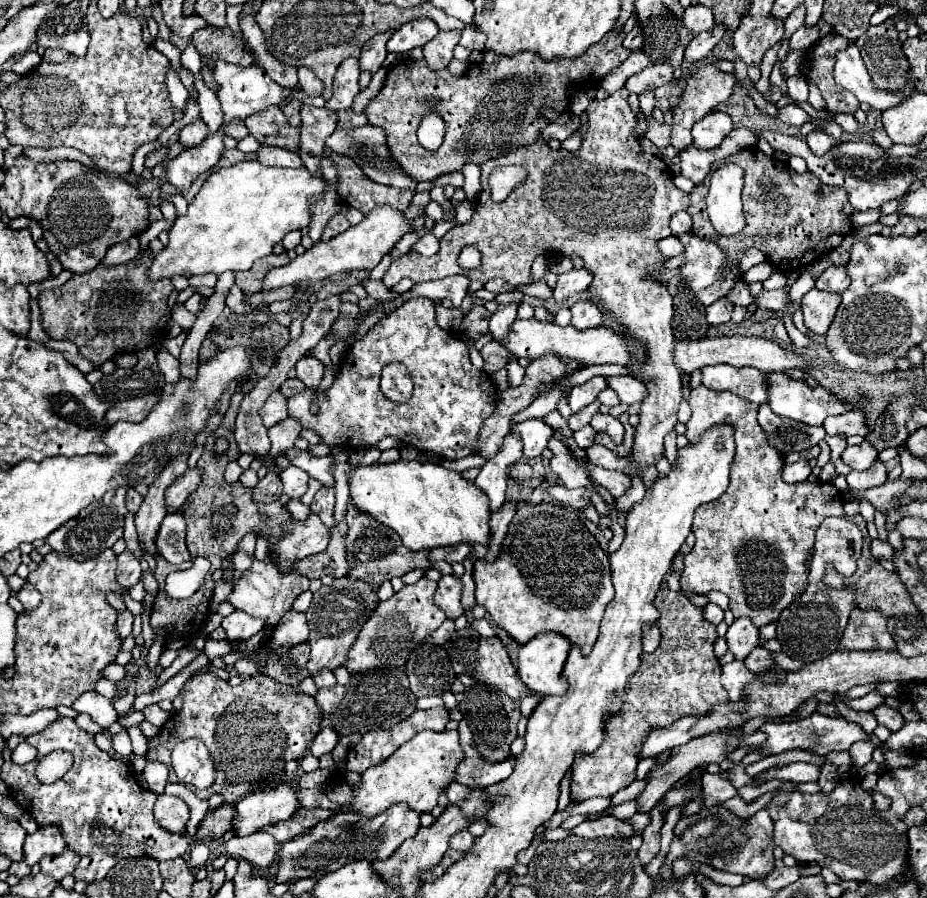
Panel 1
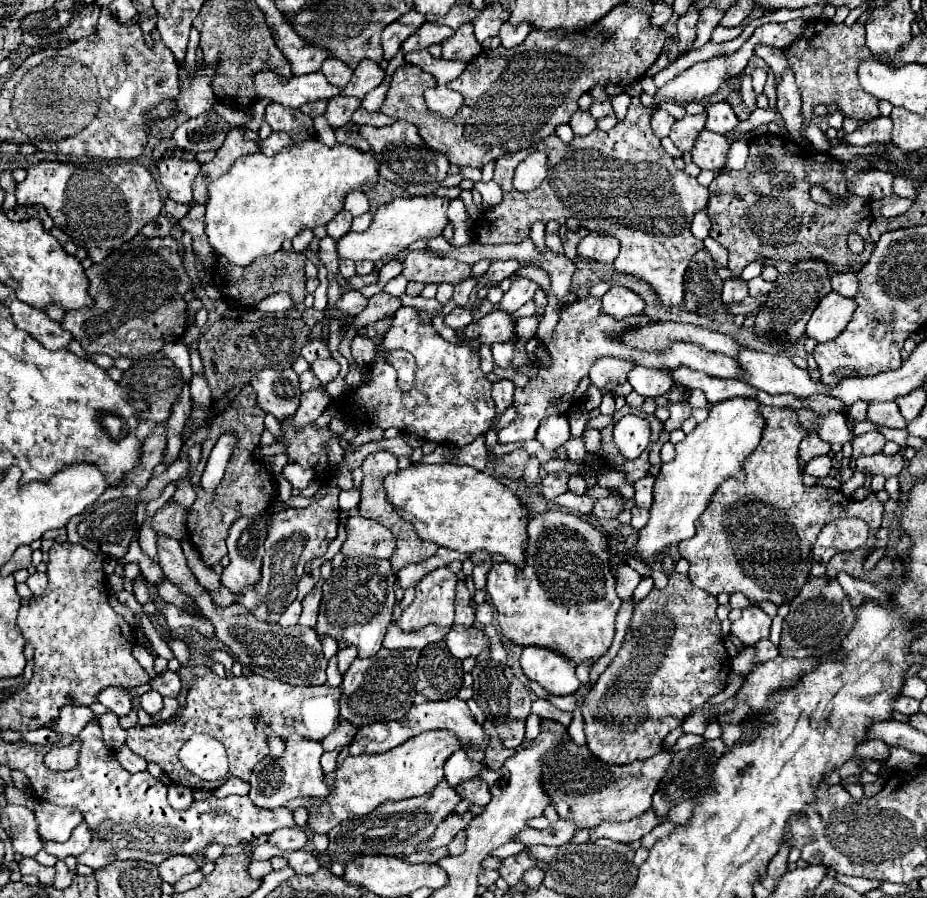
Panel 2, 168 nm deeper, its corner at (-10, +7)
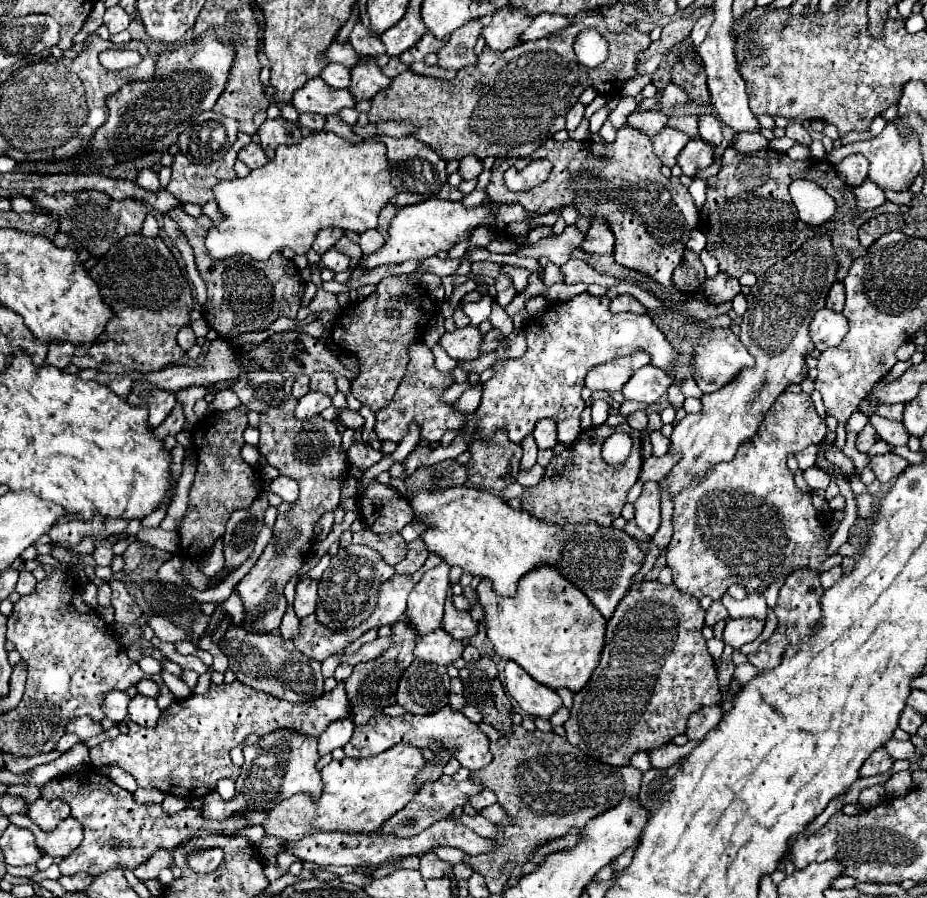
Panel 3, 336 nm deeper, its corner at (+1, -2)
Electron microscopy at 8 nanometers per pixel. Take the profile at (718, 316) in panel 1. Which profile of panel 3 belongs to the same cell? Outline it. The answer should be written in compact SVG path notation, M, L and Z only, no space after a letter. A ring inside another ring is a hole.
M719 273L713 279L707 279L703 283L703 293L711 303L723 303L723 301L731 301L737 293L741 291L741 285L737 279Z

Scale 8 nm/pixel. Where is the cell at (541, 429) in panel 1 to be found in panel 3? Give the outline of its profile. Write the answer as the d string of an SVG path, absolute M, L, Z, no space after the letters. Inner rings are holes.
M541 419L533 431L535 443L539 449L553 449L557 445L557 429L553 419Z

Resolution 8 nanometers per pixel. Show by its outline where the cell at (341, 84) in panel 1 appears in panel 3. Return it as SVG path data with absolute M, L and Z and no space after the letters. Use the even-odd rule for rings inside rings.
M371 57L369 63L359 63L353 67L349 91L355 99L355 103L361 103L363 99L371 99L371 97L375 97L375 93L389 87L389 83L391 83L391 79L381 73L375 59Z

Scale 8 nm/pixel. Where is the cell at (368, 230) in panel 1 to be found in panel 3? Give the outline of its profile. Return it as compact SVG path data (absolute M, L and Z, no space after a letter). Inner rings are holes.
M427 199L417 205L407 205L397 211L393 217L383 247L371 255L361 255L359 263L365 265L365 269L373 269L383 263L403 263L407 259L427 259L437 255L441 249L449 251L455 243L469 237L471 231L479 225L489 225L491 221L491 209L487 205L477 207L463 207L459 201L445 201L445 199Z

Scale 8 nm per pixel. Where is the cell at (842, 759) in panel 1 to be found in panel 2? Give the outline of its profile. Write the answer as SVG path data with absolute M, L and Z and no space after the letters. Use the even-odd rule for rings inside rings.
M868 740L860 750L856 750L856 756L866 756L866 758L876 758L876 762L886 762L890 756L890 748L882 740Z

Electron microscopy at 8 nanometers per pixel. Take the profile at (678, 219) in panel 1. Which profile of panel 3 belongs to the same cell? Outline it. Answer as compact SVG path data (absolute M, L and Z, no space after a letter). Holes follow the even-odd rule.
M693 229L687 241L687 249L693 253L701 253L705 249L705 235L699 229Z

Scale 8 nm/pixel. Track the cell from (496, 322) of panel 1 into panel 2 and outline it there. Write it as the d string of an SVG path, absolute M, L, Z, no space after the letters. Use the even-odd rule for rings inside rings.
M512 276L512 286L510 286L508 292L504 292L504 298L500 302L500 310L508 312L508 314L516 312L522 304L532 300L536 290L538 290L536 282L522 278L522 276Z

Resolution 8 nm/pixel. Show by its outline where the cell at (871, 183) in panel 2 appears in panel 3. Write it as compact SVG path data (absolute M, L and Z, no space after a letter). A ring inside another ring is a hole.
M855 153L837 165L837 173L841 175L843 183L849 189L855 189L867 179L867 167L869 167L869 161L861 153Z

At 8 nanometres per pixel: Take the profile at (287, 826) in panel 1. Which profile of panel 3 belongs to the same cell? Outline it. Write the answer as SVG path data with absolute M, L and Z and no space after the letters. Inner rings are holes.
M93 765L81 767L73 773L59 775L47 781L41 787L41 799L53 801L61 799L69 803L71 817L75 817L85 831L83 843L73 851L73 855L65 857L59 863L61 875L99 875L109 869L137 869L149 857L159 851L173 851L185 841L193 837L207 837L207 835L239 835L241 829L249 827L247 817L241 813L233 813L223 821L211 821L201 815L201 809L187 805L179 813L167 813L161 805L155 803L137 803L133 793L115 785L107 775L97 771Z

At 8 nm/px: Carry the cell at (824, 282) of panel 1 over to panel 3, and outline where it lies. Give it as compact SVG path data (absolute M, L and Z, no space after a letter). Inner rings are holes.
M835 281L827 295L827 307L839 313L839 311L843 311L843 305L845 305L845 287L841 281Z

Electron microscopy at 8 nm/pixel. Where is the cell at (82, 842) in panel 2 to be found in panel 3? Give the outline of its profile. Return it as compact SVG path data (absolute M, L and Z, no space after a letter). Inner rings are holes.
M13 813L9 817L9 821L13 825L23 825L23 827L31 829L37 839L37 847L43 855L63 859L63 857L71 855L83 841L83 827L73 817L67 817L65 821L61 821L53 833L43 833L35 823L31 823L31 819L27 815Z

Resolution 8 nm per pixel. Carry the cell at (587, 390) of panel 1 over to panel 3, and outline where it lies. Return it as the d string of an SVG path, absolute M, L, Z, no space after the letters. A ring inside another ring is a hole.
M643 351L613 359L609 363L601 363L587 373L585 387L589 387L591 391L599 391L599 389L609 391L609 393L621 391L621 387L627 383L627 379L647 363L649 363L649 355Z

